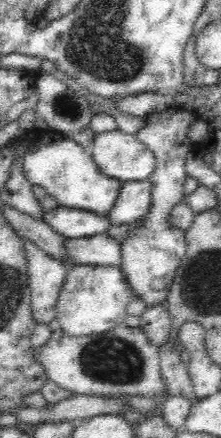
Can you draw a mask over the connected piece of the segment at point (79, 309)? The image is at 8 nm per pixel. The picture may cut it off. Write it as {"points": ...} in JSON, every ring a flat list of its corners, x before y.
{"points":[[76,265,69,268,57,300,59,328,72,337,104,334,125,322,130,296,133,293,125,274,116,266]]}

